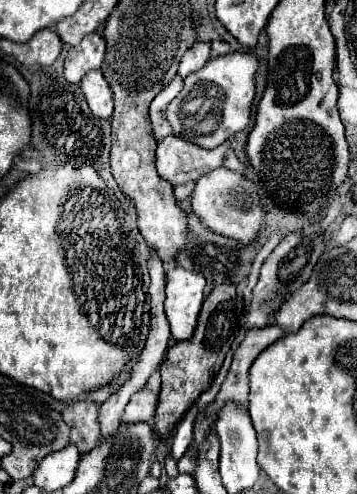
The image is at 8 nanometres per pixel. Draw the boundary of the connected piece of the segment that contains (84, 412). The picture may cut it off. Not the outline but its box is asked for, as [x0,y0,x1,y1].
[63,400,99,454]

